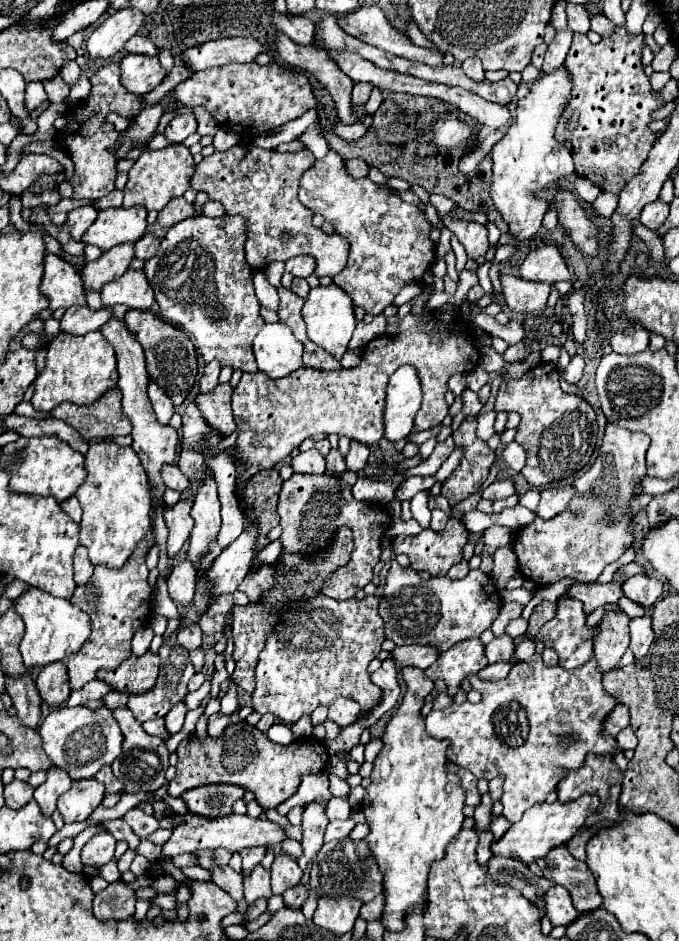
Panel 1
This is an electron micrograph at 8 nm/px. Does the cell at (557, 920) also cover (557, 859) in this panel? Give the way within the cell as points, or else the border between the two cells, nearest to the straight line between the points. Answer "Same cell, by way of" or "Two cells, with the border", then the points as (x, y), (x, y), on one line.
Two cells, with the border (555, 885), (559, 884), (566, 888), (566, 890), (570, 893), (570, 896), (572, 897), (574, 908), (579, 913)

